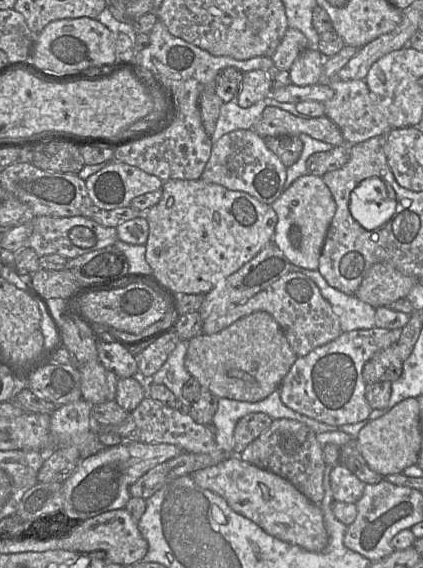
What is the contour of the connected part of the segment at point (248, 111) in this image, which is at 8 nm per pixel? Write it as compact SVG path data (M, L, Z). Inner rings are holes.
M270 95L256 104L242 108L236 100L223 103L216 122L215 130L211 135L212 143L223 135L239 129L252 129L267 107L278 107L299 118L312 118L297 111L295 104L279 102Z

